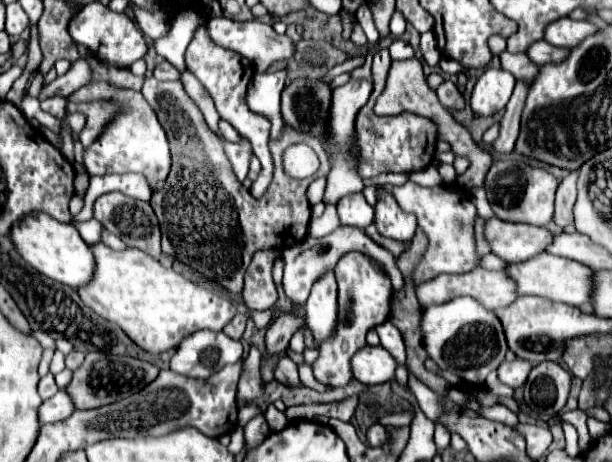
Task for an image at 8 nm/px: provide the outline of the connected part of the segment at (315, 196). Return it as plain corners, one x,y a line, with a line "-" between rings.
316,178
316,180
312,180
312,184
308,186
308,200
310,200
312,204
320,202
322,196
324,196
324,190
326,190
326,178

